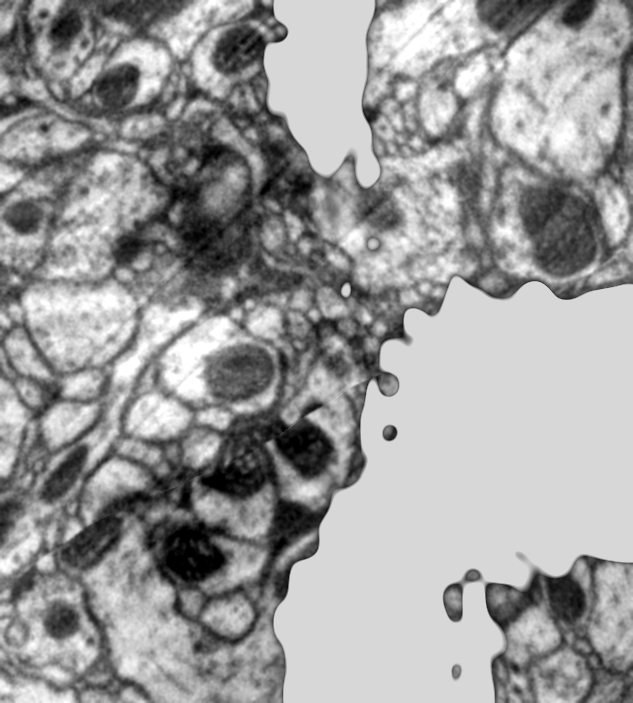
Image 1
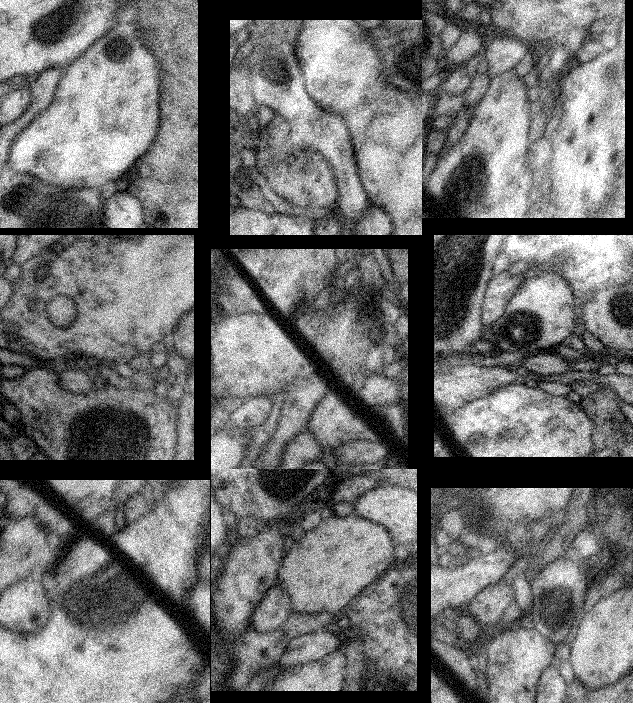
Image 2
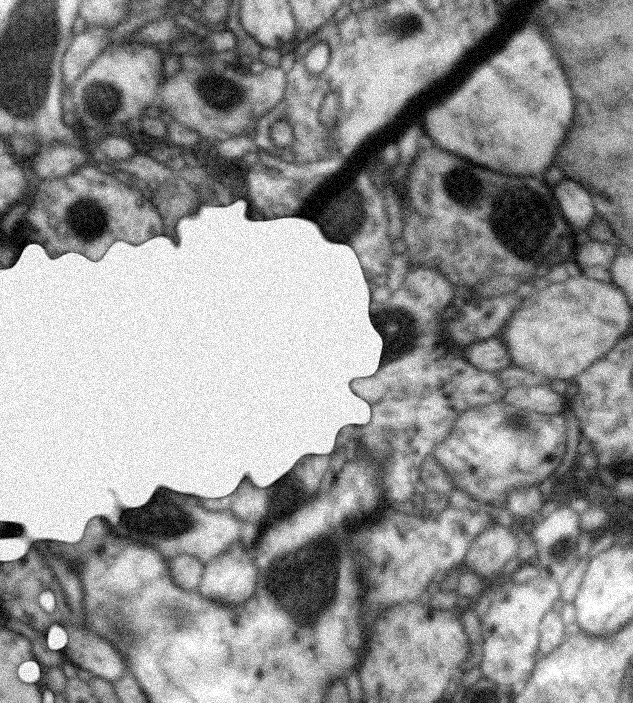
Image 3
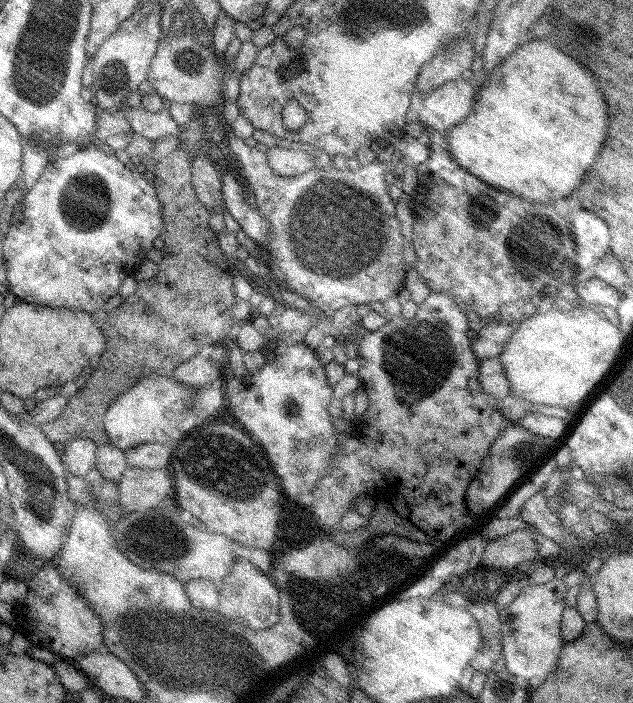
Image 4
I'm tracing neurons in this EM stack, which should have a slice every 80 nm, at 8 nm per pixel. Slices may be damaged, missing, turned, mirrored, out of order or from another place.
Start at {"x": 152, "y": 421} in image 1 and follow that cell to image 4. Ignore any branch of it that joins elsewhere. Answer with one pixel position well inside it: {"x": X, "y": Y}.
{"x": 78, "y": 455}

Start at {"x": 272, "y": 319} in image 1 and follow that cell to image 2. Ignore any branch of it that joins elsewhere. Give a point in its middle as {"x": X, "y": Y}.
{"x": 378, "y": 392}

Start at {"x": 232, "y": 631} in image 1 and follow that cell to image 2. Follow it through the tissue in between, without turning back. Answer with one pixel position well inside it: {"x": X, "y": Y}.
{"x": 23, "y": 607}

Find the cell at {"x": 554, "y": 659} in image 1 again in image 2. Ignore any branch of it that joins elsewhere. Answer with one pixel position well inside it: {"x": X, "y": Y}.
{"x": 550, "y": 688}

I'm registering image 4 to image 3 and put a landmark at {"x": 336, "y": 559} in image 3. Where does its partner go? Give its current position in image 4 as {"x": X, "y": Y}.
{"x": 369, "y": 587}

